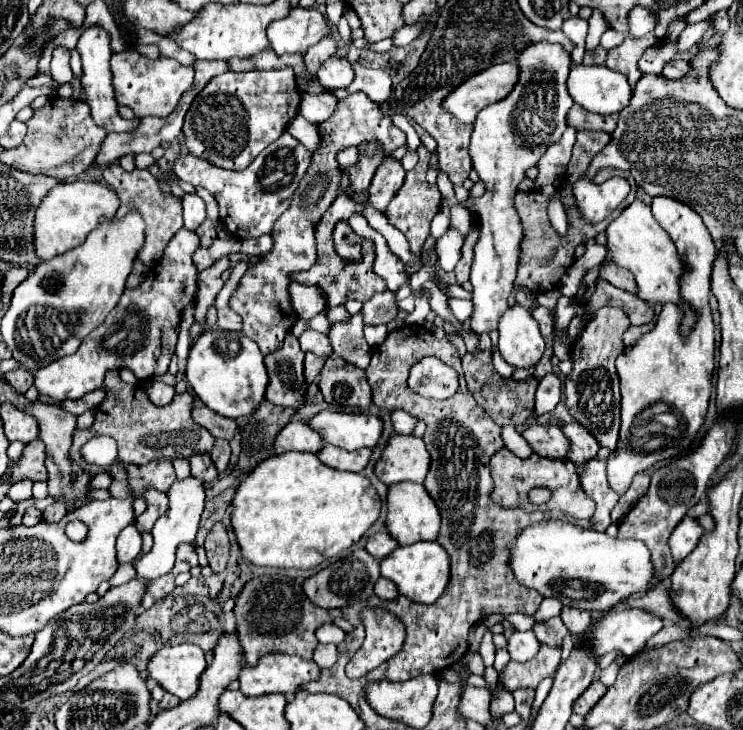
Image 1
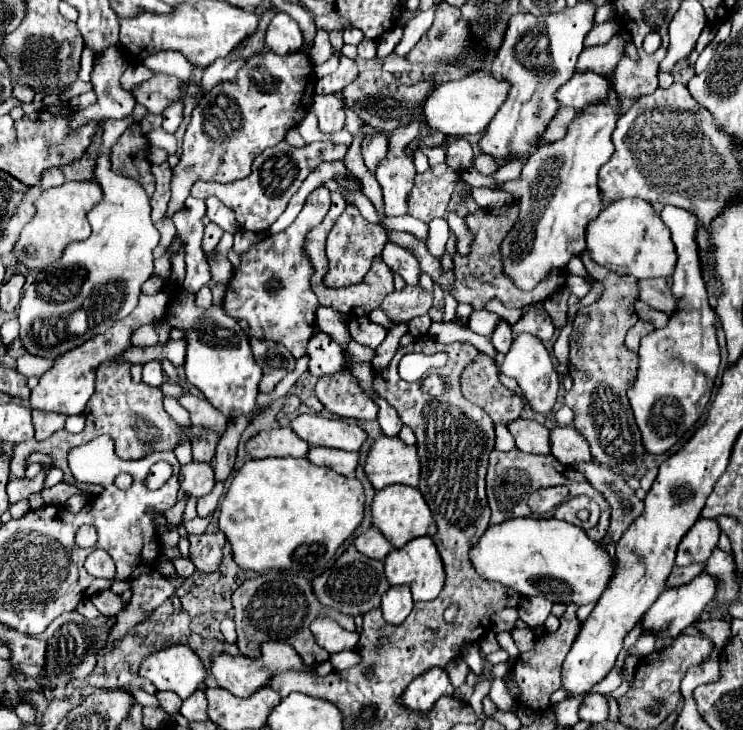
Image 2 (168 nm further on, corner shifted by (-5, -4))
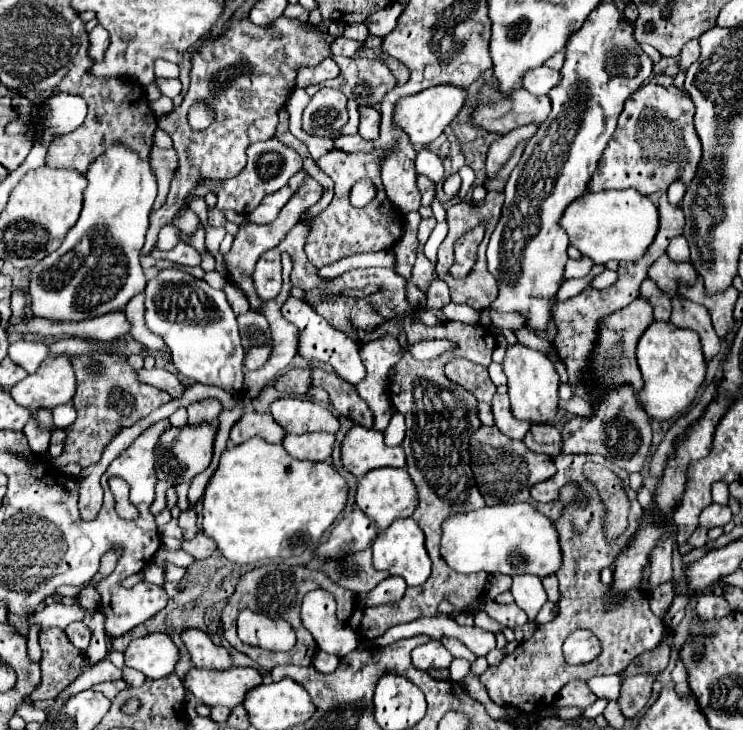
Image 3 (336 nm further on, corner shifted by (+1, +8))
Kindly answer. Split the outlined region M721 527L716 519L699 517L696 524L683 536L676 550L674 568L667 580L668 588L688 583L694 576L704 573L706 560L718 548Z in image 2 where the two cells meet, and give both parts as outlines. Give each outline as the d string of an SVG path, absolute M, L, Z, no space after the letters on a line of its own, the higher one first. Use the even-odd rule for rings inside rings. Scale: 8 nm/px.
M699 517L697 523L683 536L676 550L674 565L688 567L695 563L706 563L712 550L718 548L721 533L716 519Z
M695 563L688 567L681 567L674 565L671 574L669 574L667 580L668 588L676 588L676 586L688 583L694 576L704 573L705 563Z

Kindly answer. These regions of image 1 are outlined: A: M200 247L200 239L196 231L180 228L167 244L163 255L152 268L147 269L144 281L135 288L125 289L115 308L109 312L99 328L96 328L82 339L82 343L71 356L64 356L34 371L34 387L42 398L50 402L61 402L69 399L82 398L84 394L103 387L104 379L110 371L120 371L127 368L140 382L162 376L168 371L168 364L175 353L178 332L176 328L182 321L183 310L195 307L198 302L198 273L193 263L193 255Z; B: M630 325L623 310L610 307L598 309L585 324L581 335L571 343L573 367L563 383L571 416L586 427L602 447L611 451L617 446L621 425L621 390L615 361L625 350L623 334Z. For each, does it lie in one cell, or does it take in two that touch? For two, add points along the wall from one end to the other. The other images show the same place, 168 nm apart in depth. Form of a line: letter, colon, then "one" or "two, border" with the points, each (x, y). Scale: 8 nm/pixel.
A: one
B: one

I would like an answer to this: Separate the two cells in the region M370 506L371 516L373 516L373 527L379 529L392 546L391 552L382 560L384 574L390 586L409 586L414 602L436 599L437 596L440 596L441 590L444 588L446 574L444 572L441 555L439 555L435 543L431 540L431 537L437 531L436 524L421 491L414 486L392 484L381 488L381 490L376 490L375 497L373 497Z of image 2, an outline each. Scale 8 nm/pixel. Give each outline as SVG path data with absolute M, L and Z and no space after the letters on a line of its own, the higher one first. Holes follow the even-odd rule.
M392 484L376 490L370 506L373 527L382 532L392 549L401 548L418 536L432 537L437 531L429 506L425 503L421 491L414 486Z
M418 536L413 538L407 545L392 549L382 562L384 574L390 586L409 586L414 602L431 601L440 596L445 585L446 574L441 555L439 555L431 537Z

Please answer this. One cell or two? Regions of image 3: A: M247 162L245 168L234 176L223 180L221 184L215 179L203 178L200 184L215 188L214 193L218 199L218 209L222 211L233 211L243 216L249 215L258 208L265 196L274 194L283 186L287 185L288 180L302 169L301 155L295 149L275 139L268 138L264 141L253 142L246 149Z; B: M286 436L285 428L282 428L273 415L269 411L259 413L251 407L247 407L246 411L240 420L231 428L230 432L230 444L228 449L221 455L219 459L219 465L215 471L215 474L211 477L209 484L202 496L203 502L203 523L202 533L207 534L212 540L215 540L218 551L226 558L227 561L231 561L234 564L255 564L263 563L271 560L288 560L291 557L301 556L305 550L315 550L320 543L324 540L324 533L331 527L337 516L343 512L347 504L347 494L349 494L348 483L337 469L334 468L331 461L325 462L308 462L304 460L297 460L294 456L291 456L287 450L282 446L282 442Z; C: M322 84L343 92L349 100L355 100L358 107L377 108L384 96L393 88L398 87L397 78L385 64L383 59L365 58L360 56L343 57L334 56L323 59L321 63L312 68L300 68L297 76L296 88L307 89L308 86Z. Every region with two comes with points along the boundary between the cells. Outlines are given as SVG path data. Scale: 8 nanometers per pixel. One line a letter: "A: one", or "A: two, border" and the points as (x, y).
A: one
B: two, border (281, 444), (271, 443), (263, 437), (254, 436), (231, 446)
C: two, border (332, 57), (338, 65), (339, 73), (335, 77), (321, 83)

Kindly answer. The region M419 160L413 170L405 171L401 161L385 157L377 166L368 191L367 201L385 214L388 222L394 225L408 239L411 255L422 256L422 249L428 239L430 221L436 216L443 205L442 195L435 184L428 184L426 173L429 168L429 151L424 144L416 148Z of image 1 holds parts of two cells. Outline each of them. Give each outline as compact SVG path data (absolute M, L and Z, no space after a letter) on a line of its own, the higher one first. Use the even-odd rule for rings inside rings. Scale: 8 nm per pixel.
M424 144L416 148L419 160L413 170L406 173L405 180L401 188L392 197L389 205L384 212L388 222L394 225L405 238L408 239L411 255L422 256L422 249L428 239L430 230L430 221L436 216L438 210L443 205L442 195L435 184L428 184L426 173L429 168L429 151Z
M385 157L384 161L377 166L376 173L372 177L368 191L367 201L382 213L386 211L392 197L401 188L407 171L401 161L391 157Z

